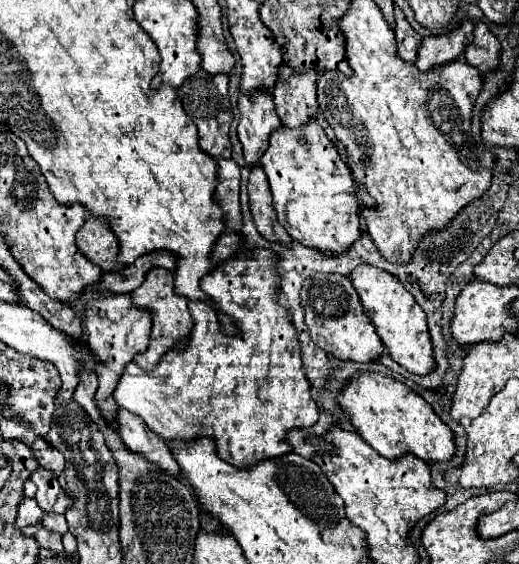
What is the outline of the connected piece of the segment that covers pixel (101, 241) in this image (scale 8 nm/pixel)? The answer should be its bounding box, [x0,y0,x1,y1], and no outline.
[76,216,120,272]

